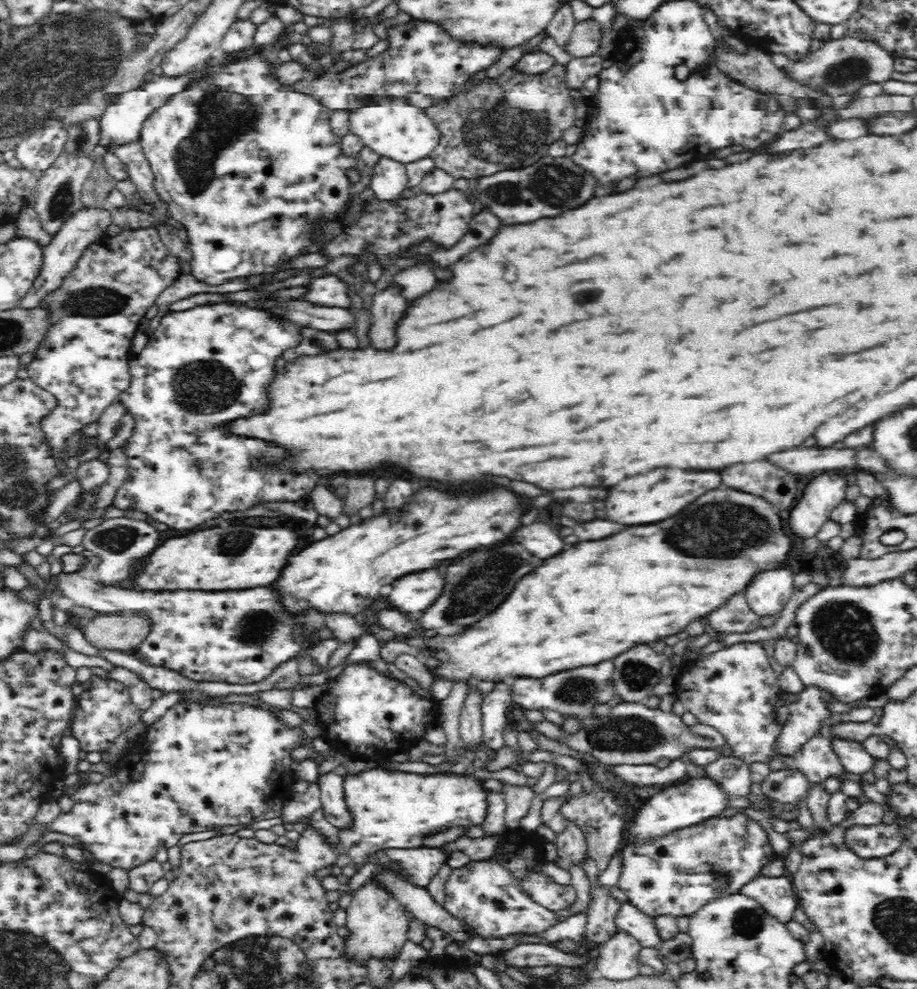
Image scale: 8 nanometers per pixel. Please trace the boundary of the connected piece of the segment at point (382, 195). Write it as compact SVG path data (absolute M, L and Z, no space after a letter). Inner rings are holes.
M384 156L371 168L370 188L374 190L378 200L392 200L398 198L406 189L408 182L405 164Z

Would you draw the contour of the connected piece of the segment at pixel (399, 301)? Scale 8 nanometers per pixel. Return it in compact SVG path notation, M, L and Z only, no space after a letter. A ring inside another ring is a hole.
M393 282L372 296L374 322L370 328L370 338L374 338L378 346L390 346L390 342L394 342L394 322L402 310L406 310L406 298L398 283Z

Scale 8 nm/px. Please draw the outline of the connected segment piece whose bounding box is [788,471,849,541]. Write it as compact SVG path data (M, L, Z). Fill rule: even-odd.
M843 471L815 473L805 485L798 503L788 510L788 529L792 536L804 541L816 538L822 525L830 519L832 510L846 500L848 486Z

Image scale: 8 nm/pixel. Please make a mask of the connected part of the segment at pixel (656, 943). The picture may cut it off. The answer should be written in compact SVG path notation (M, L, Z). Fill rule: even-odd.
M620 902L613 921L619 930L633 936L642 947L659 948L664 940L658 936L652 919L632 903Z

